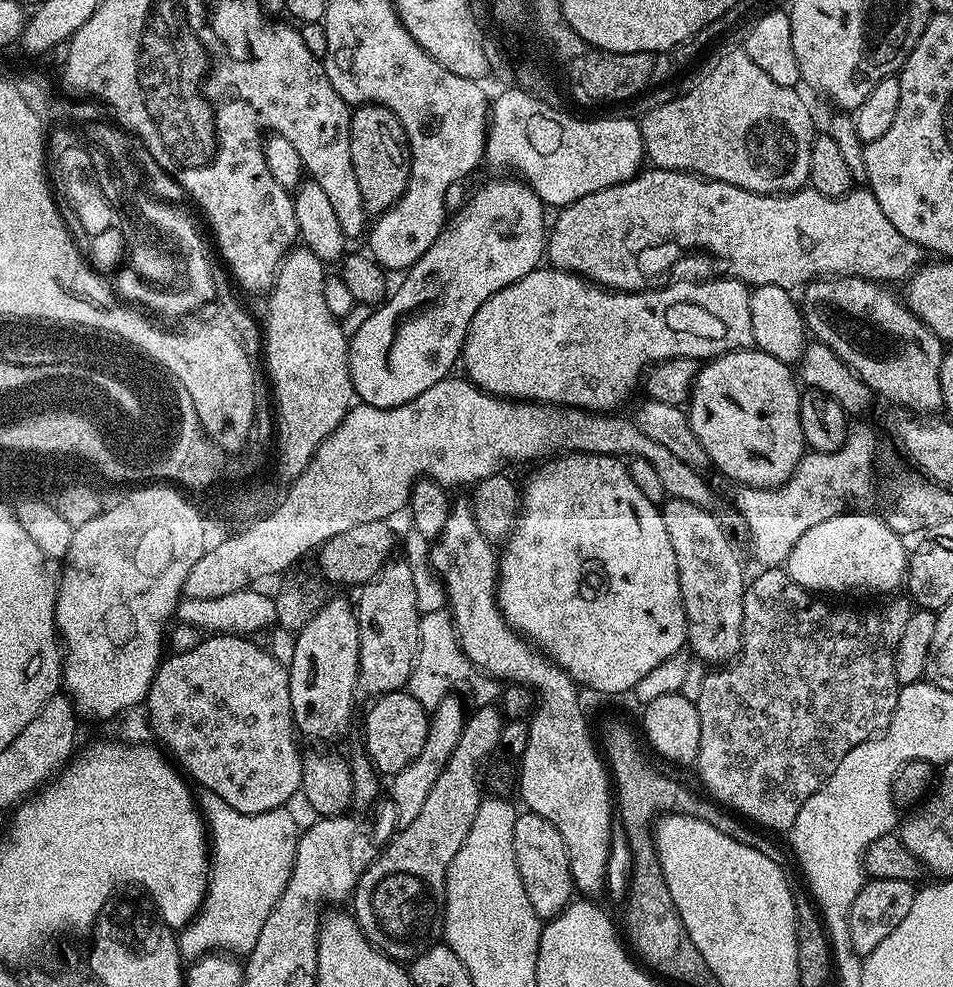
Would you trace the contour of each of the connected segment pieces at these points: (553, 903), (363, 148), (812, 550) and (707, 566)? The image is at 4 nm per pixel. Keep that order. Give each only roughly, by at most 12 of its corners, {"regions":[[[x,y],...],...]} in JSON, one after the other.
{"regions":[[[524,810],[514,822],[514,858],[537,916],[574,896],[562,834]],[[352,108],[350,162],[365,213],[385,212],[410,178],[402,122]],[[845,510],[810,526],[786,561],[813,594],[884,596],[907,547],[881,517]],[[668,498],[697,661],[744,645],[746,575],[709,509]]]}

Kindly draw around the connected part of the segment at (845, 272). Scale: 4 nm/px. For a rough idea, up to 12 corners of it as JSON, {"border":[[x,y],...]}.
{"border":[[649,167],[563,205],[546,260],[643,292],[709,252],[799,289],[926,252],[864,186],[751,192]]}

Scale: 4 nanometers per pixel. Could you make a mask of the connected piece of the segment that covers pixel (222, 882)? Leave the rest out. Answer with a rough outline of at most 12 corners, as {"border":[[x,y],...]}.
{"border":[[199,793],[204,905],[178,932],[188,962],[247,954],[290,881],[287,807],[242,814]]}

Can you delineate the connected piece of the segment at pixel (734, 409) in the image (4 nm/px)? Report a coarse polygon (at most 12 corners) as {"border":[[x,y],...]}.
{"border":[[701,367],[686,405],[711,467],[777,488],[806,454],[793,369]]}

